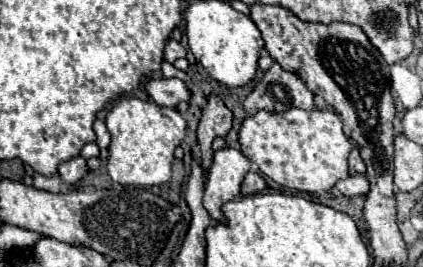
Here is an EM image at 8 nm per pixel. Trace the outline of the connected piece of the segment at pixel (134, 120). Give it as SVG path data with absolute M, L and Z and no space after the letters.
M136 97L120 99L106 115L106 127L112 137L108 173L120 185L162 185L170 181L174 149L184 139L186 121L172 107L160 107L154 101Z

